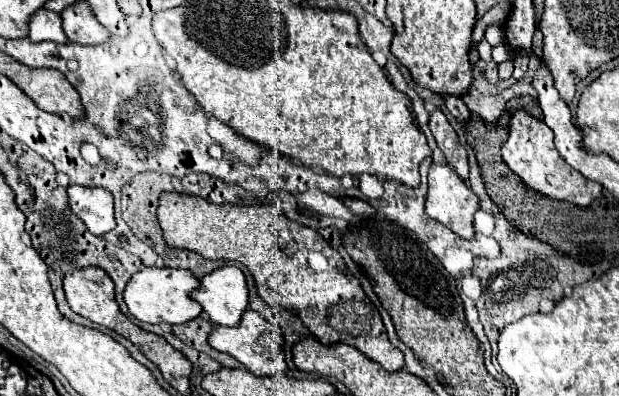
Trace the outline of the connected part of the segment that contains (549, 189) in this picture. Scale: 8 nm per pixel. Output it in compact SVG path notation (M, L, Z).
M517 110L510 115L509 138L507 138L501 154L503 154L505 164L529 188L535 188L553 200L565 200L565 202L571 202L577 206L587 206L597 196L601 196L601 188L597 186L597 182L587 180L583 174L579 174L575 168L571 168L571 166L567 166L567 162L563 162L561 154L555 150L553 134L544 121L536 119L524 110Z

